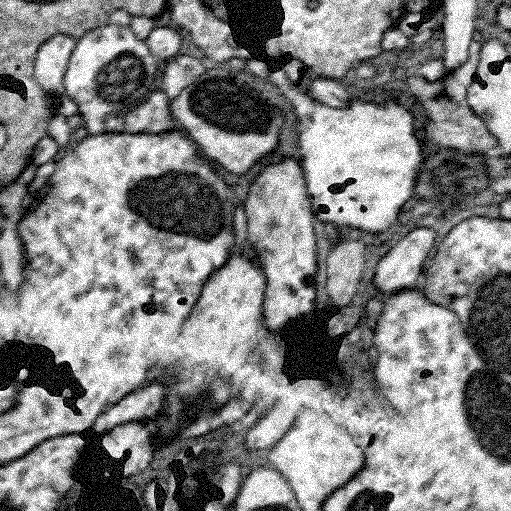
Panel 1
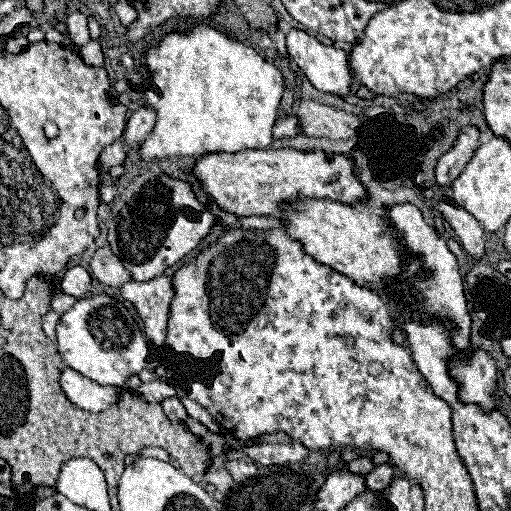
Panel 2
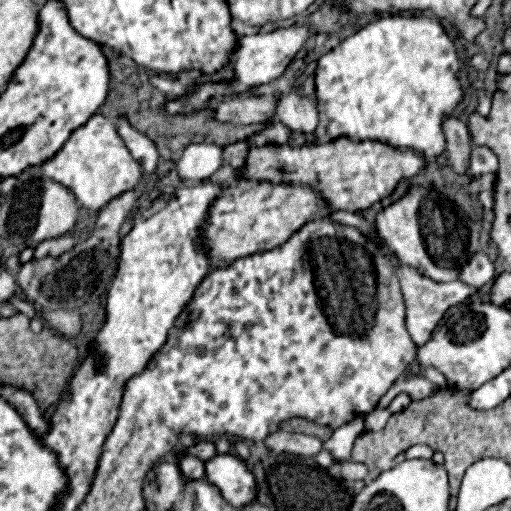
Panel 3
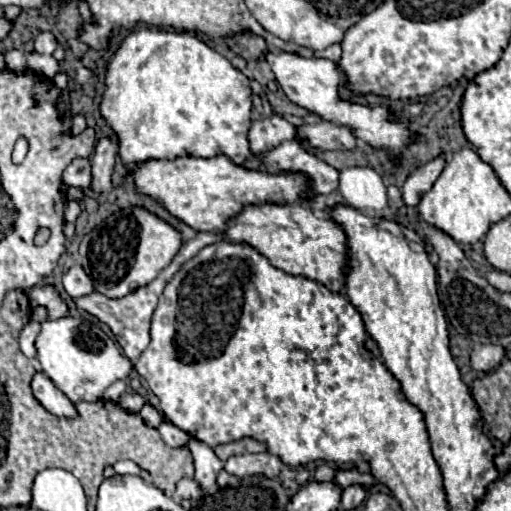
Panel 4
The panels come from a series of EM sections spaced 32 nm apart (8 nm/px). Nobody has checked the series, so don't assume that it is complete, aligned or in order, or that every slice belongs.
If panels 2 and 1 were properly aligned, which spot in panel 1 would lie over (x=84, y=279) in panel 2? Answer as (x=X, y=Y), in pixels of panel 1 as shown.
(x=165, y=49)

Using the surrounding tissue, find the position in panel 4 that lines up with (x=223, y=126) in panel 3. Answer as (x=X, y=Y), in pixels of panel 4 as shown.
(x=341, y=151)

